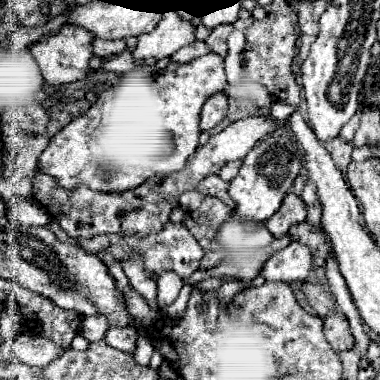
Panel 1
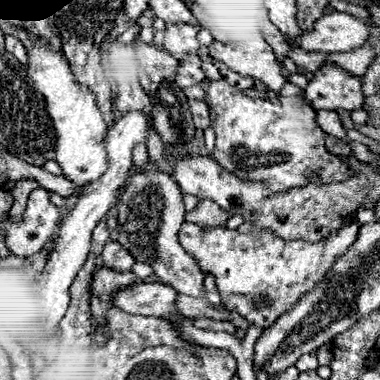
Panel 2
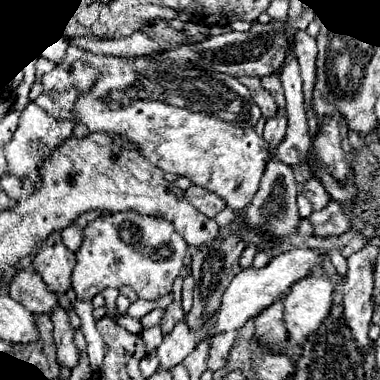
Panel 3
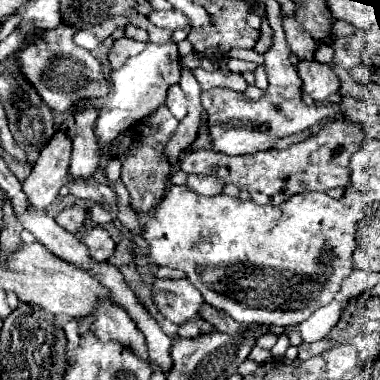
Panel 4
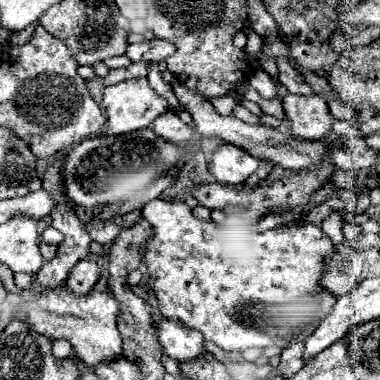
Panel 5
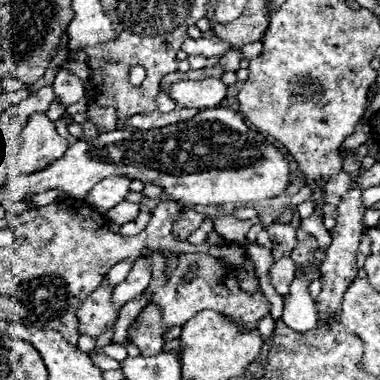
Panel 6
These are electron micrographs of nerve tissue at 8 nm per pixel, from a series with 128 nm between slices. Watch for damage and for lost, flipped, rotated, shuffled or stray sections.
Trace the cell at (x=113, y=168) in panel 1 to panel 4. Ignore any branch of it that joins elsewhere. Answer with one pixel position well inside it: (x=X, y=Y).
(x=238, y=126)

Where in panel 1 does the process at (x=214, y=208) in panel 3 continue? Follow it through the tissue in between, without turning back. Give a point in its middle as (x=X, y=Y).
(x=213, y=186)

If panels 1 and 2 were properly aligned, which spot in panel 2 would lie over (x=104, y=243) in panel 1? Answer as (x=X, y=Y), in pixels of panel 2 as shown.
(x=301, y=257)

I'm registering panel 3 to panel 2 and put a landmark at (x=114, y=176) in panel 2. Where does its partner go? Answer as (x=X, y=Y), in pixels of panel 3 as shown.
(x=287, y=277)

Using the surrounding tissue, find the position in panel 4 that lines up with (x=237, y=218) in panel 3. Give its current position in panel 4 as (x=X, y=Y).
(x=152, y=184)

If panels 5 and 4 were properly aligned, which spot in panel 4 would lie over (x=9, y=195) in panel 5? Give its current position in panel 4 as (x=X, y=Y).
(x=26, y=166)

